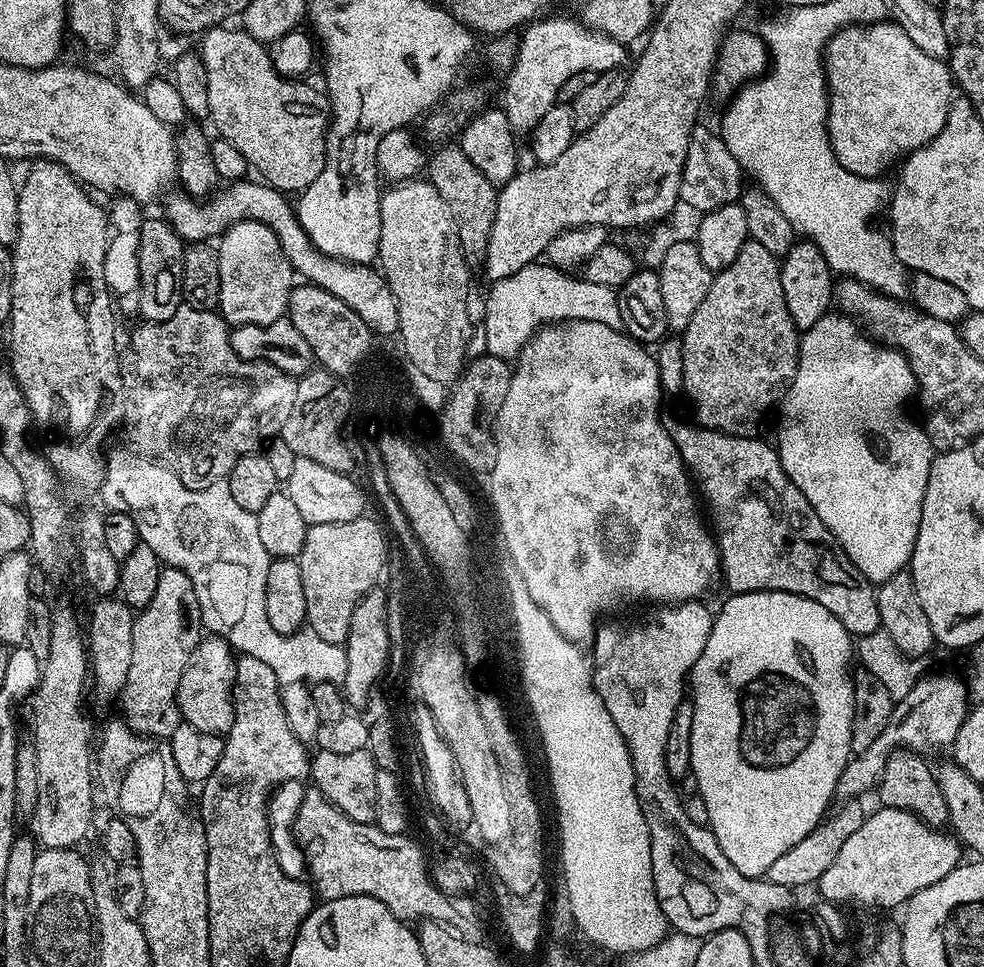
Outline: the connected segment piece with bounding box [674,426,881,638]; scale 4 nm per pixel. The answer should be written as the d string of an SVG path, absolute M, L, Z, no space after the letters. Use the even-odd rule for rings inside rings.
M692 426L692 429L689 432L676 432L674 436L676 442L676 449L678 450L678 454L684 460L684 466L688 469L689 473L694 477L695 483L698 485L699 491L702 493L704 491L704 496L708 499L708 508L712 511L712 520L711 523L714 525L716 523L716 528L714 535L716 537L716 549L720 552L720 571L722 573L722 580L725 580L728 583L728 592L735 594L738 592L785 592L786 594L798 594L802 598L810 598L810 602L818 602L818 606L826 606L826 610L830 610L830 614L834 614L834 618L838 618L838 622L842 622L842 626L847 630L849 636L853 638L859 638L862 636L868 636L872 632L881 631L880 627L880 611L878 610L878 602L876 601L876 588L874 587L872 581L866 579L860 571L854 566L854 562L850 562L850 558L847 554L844 553L843 548L837 544L836 539L832 537L832 531L829 530L826 525L822 522L822 518L818 518L818 514L814 514L814 506L810 506L810 502L806 502L806 498L802 494L802 490L798 490L798 486L794 486L794 482L790 482L790 478L786 474L786 470L782 470L782 462L780 461L780 453L776 451L775 447L771 443L768 444L764 440L760 440L761 438L757 438L756 436L731 436L730 434L726 434L725 432L715 432L713 428L702 428L699 426Z

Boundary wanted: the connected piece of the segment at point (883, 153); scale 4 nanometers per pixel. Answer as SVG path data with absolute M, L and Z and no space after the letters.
M873 22L867 26L849 26L832 35L830 42L824 48L824 77L828 83L828 137L830 146L834 150L834 158L838 158L840 165L850 170L850 174L859 176L883 177L885 175L883 172L892 163L895 165L914 150L926 146L926 142L933 140L942 130L942 126L946 126L948 111L954 99L954 81L947 63L930 58L930 54L914 46L913 40L906 35L906 30L902 30L894 22Z

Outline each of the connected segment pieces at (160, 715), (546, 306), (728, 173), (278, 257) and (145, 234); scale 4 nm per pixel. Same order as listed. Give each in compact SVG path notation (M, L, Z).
M161 567L154 598L135 617L130 674L126 674L126 686L118 693L122 719L139 736L170 738L182 722L176 705L178 682L182 682L182 670L186 670L190 654L202 639L198 594L194 594L194 582L186 578L183 567Z
M547 262L522 266L510 278L502 278L491 285L484 300L484 348L487 355L511 361L520 355L529 336L542 322L593 320L602 324L619 325L617 289L598 286L583 278L575 280L567 271L553 268Z
M703 126L693 128L688 138L688 153L682 170L679 203L689 204L696 214L703 214L737 203L743 196L745 187L746 173L737 162L736 156L730 154L723 139Z
M239 220L230 225L219 237L216 257L220 275L218 311L225 324L266 326L287 313L288 296L294 287L294 269L282 250L280 239L268 224Z
M145 218L140 227L138 242L138 270L140 271L140 311L139 315L147 323L161 324L170 318L185 303L182 290L182 262L185 241L167 219Z

